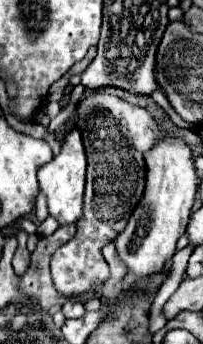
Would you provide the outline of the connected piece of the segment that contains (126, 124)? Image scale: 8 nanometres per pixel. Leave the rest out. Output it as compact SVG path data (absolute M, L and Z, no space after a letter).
M91 93L75 115L75 127L83 135L87 151L87 185L83 199L83 215L77 221L77 233L51 259L51 275L59 293L77 297L93 291L109 277L109 267L101 255L101 247L125 229L133 207L143 197L145 161L143 153L161 139L159 125L153 115L141 107L129 105L107 93Z

